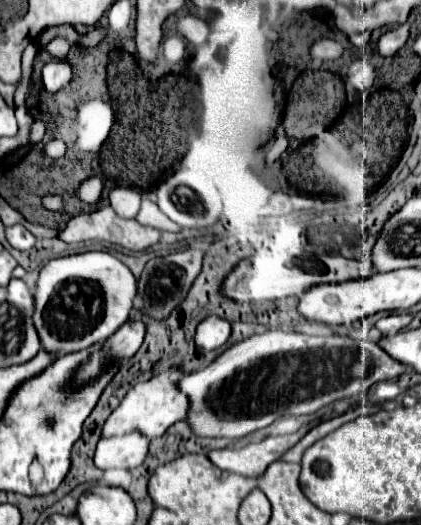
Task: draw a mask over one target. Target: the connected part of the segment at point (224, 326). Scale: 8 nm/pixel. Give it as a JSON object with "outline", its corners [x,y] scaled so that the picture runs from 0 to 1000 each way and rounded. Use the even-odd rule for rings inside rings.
{"outline":[[[492,602],[487,610],[473,613],[468,621],[468,636],[463,636],[463,651],[477,663],[492,667],[511,667],[520,659],[530,659],[549,640],[549,617],[534,606],[520,602]]]}

